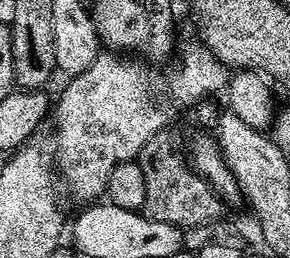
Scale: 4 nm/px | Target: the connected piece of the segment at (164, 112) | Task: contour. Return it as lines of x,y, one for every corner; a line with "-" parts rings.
193,39
193,41
188,41
184,46
179,46
178,56
175,58
176,65
169,64
167,68
168,70
165,73
151,73
150,70
147,69
149,66
145,64
143,60
140,61
131,61
131,56
121,55
116,51
101,51
99,55
94,59
94,63
90,63
90,67
86,71
82,71
76,77
71,78
67,83
68,86
65,87
64,91
60,95
60,99
55,100
54,103
54,117
56,113
56,145
58,148
64,152
64,177
62,173
62,181
68,184
68,189
73,193
74,196
77,197
80,201
92,201
95,197
103,198
105,196
107,187
108,187
108,176
110,175
110,171
116,168
117,165
121,165
123,161
136,161
140,156
140,152
142,151
142,147
146,144
149,139
154,136
155,133
161,132
165,128
164,125
168,121
168,113
172,113
175,109
183,110
185,107
194,104
196,101
203,101
205,99
211,98
212,93
216,93
225,88
230,80
230,70
228,66
223,65
221,61
209,51
208,48
204,44
202,44
199,40

